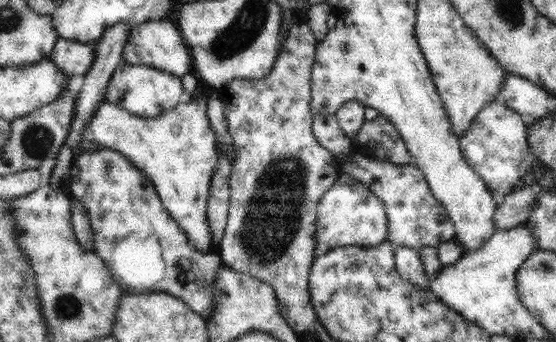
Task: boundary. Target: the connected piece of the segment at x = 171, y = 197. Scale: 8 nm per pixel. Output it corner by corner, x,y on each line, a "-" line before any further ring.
203,88
196,96
184,98
178,106
150,119
132,115
123,107
110,104
104,99
95,115
89,119
81,143
81,153
113,149
144,172
155,187
164,209
183,229
189,243
202,253
214,250
206,208
211,179
219,162
217,138
207,116
212,90

